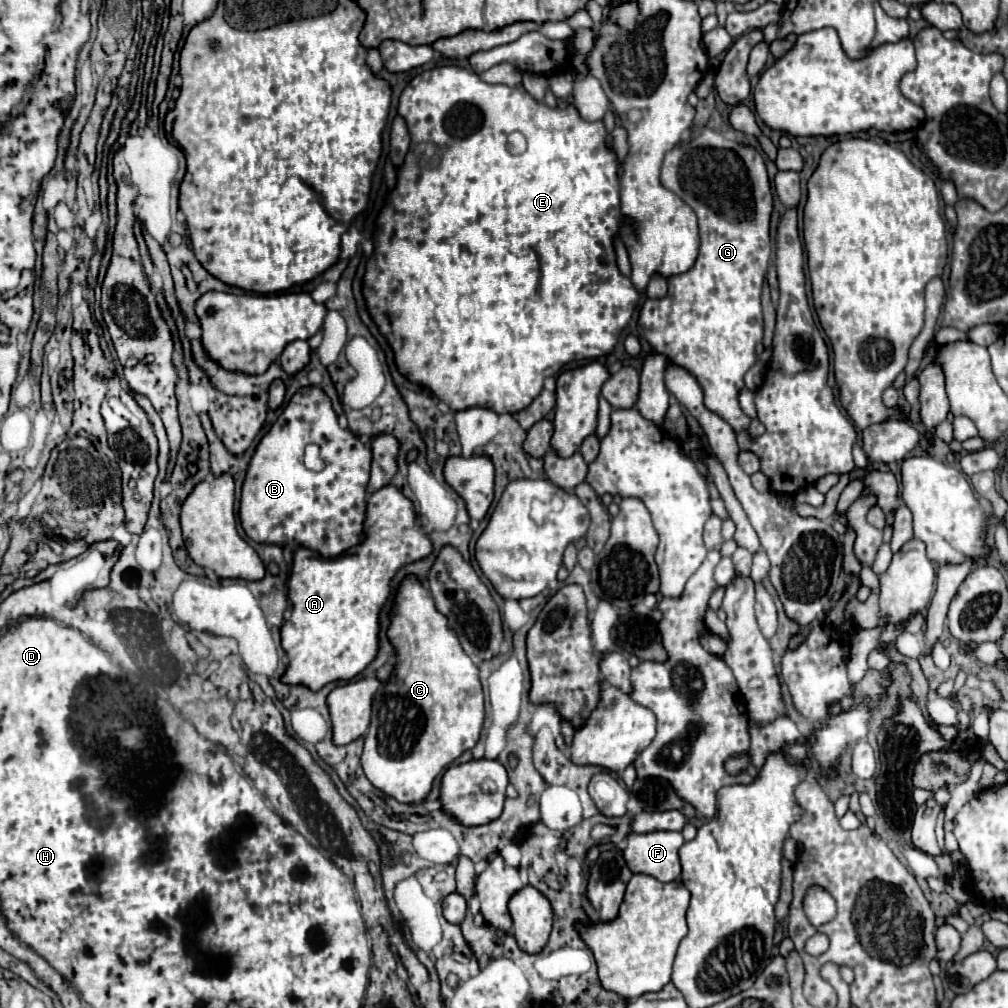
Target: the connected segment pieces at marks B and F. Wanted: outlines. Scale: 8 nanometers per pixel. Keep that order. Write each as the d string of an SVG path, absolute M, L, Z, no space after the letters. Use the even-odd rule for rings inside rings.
M318 386L300 388L278 420L272 424L270 432L260 440L244 480L242 500L240 500L240 522L246 536L254 542L280 544L280 546L306 546L324 558L336 558L346 550L358 546L366 538L366 488L370 482L372 450L360 442L360 438L348 430L340 428L338 416L332 408L330 398ZM306 444L318 444L320 456L326 462L322 472L312 472L304 466Z
M646 832L628 834L624 860L632 872L648 874L660 882L674 882L682 874L678 850L684 844L680 832Z

